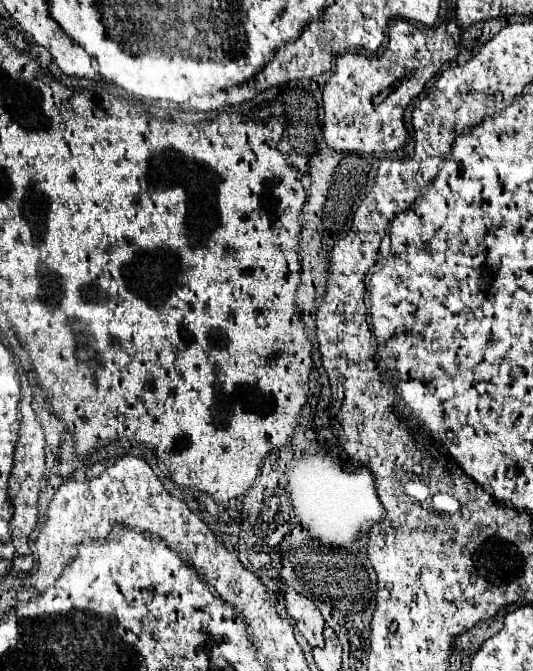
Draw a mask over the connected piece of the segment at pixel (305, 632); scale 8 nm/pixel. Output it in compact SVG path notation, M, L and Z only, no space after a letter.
M290 589L286 593L286 611L310 647L324 647L324 617L312 601L302 601L302 595Z

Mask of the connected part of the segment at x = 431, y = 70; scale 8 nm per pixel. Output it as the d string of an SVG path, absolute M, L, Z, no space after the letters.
M396 19L388 31L388 47L384 55L360 57L350 52L340 55L336 59L336 71L322 93L326 143L332 149L356 153L390 153L404 147L408 141L404 109L422 93L424 85L444 63L458 56L455 40L446 37L446 33L446 24L420 29L404 19Z

